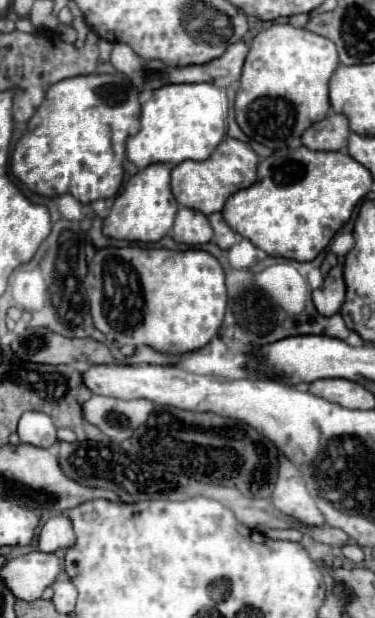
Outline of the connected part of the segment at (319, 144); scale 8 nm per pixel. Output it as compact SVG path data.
M329 113L323 121L313 123L303 135L301 143L311 151L341 151L347 147L349 123L347 117Z

